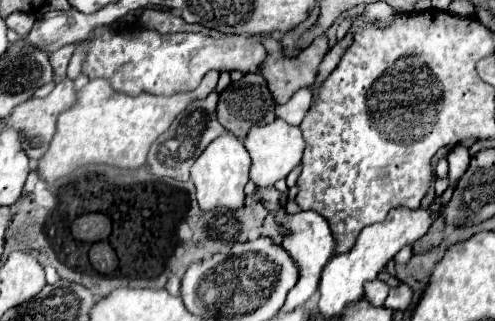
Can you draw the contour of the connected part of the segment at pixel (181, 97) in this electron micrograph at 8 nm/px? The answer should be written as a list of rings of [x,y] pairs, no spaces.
[[[208,72],[201,84],[189,92],[177,92],[173,96],[157,96],[141,92],[137,96],[121,94],[113,90],[107,78],[93,78],[81,90],[75,106],[65,110],[57,120],[57,132],[51,140],[47,154],[39,160],[39,176],[47,182],[55,182],[61,176],[71,174],[85,164],[109,164],[117,168],[141,168],[147,162],[151,144],[173,124],[173,120],[197,98],[207,98],[215,90],[220,73]]]

